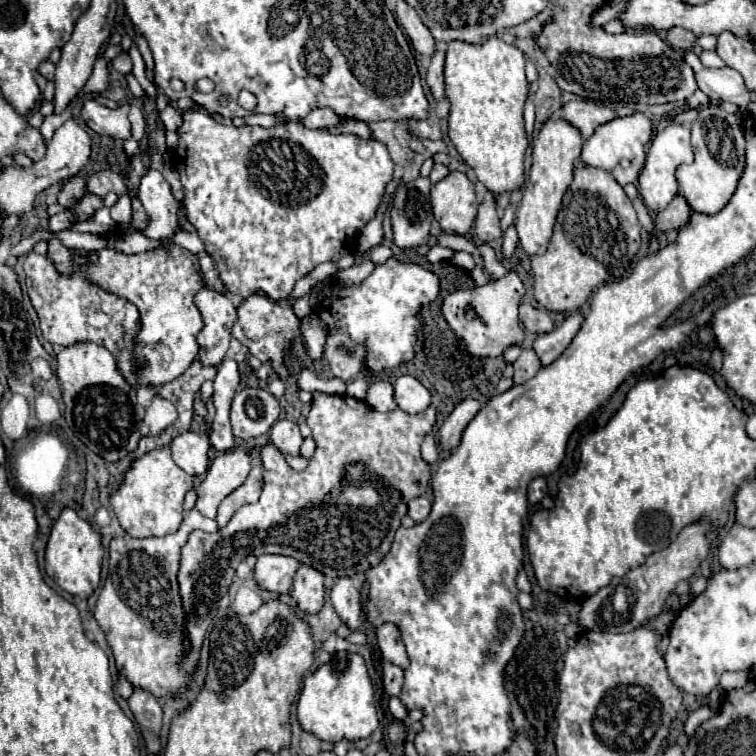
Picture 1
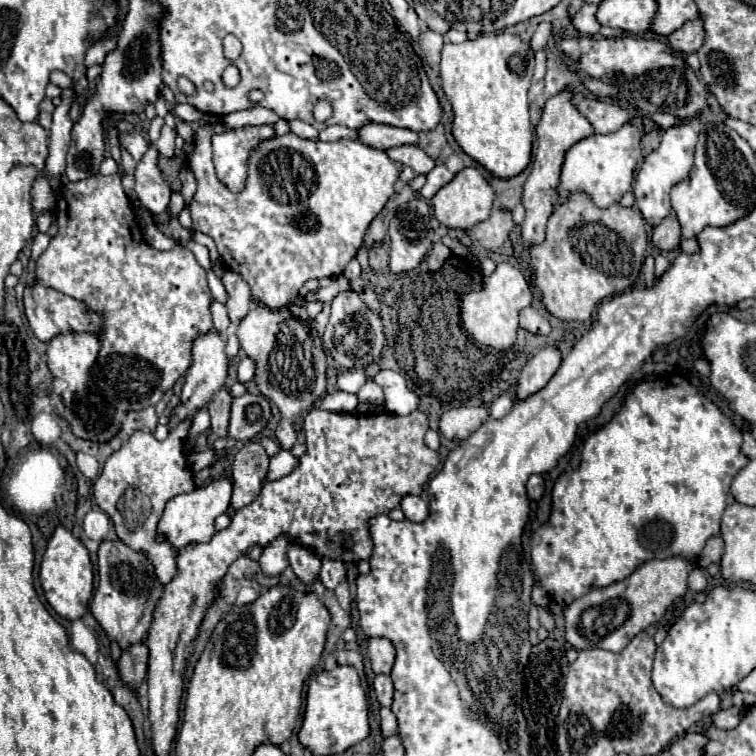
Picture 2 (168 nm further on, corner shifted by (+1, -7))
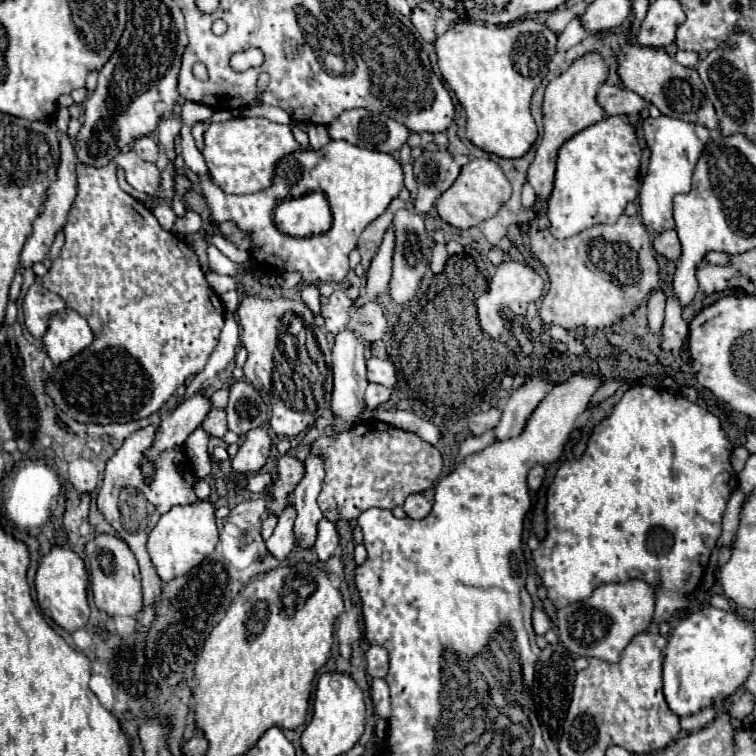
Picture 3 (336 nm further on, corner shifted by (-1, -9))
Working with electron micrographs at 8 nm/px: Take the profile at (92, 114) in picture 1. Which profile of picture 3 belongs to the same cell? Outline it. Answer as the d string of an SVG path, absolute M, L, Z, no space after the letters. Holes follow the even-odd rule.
M138 137L132 145L132 149L138 153L138 157L142 157L144 161L156 163L158 161L158 147L156 141L152 137Z

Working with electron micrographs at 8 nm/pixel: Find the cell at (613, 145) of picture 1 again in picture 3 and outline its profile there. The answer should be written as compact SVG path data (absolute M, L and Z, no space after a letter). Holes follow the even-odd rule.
M624 115L606 117L568 139L558 151L556 183L548 199L552 235L566 239L590 225L614 223L624 213L626 203L638 197L640 153L638 137Z

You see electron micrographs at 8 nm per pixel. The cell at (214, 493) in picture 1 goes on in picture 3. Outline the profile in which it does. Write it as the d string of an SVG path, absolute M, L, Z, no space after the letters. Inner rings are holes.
M206 499L206 501L196 501L194 505L184 505L184 507L176 505L166 515L160 517L158 525L148 535L148 553L162 581L168 583L174 577L184 575L194 565L198 565L208 553L214 551L218 541L214 511L216 511L216 505L210 499Z

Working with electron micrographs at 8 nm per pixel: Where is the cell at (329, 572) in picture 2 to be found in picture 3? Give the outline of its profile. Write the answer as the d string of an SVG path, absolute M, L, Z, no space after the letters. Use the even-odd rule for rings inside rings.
M322 519L320 525L318 525L318 539L316 539L316 545L314 545L314 549L318 553L318 559L328 561L330 557L334 557L336 547L338 547L336 527L334 527L332 521Z

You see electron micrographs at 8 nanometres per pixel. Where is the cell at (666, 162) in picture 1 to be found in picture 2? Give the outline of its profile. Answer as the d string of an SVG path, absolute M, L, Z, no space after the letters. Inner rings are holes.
M682 123L682 125L674 125L662 131L660 137L660 145L658 149L654 149L642 163L638 175L636 175L636 183L634 183L634 195L636 195L636 207L640 209L642 217L646 223L650 223L652 227L658 225L664 217L670 215L672 205L670 205L670 189L674 185L678 185L680 181L688 179L690 169L692 169L692 161L694 161L694 147L698 141L698 133L694 131L694 127L690 123Z

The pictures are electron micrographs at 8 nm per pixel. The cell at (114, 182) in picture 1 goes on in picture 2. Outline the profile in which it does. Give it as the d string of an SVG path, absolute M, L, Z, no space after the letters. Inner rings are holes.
M92 175L82 181L64 181L54 207L54 219L58 233L36 259L36 275L44 287L74 297L82 301L88 311L102 315L100 351L90 371L90 391L118 411L142 411L156 405L192 365L192 345L196 337L212 331L212 293L208 289L206 271L198 265L192 251L182 245L170 251L158 251L144 241L136 213L122 189L120 175Z

